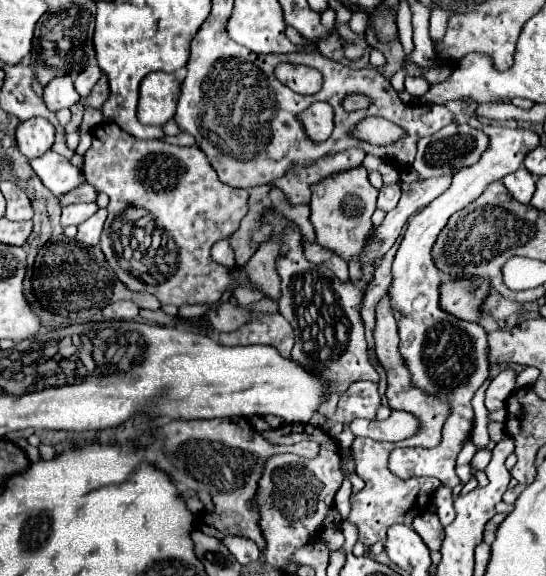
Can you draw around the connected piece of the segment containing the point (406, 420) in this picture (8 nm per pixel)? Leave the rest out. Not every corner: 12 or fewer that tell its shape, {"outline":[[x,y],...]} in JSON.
{"outline":[[410,412],[386,420],[356,418],[354,436],[399,442],[418,432]]}

